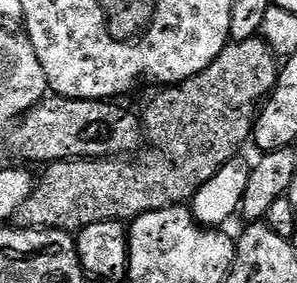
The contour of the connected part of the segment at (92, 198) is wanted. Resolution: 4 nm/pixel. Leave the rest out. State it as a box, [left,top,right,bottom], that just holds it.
[16,38,280,234]

